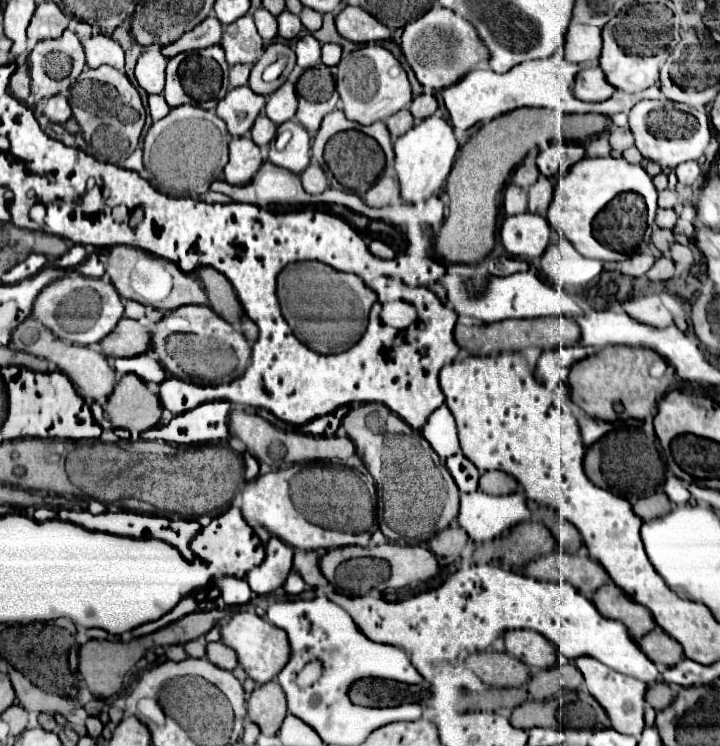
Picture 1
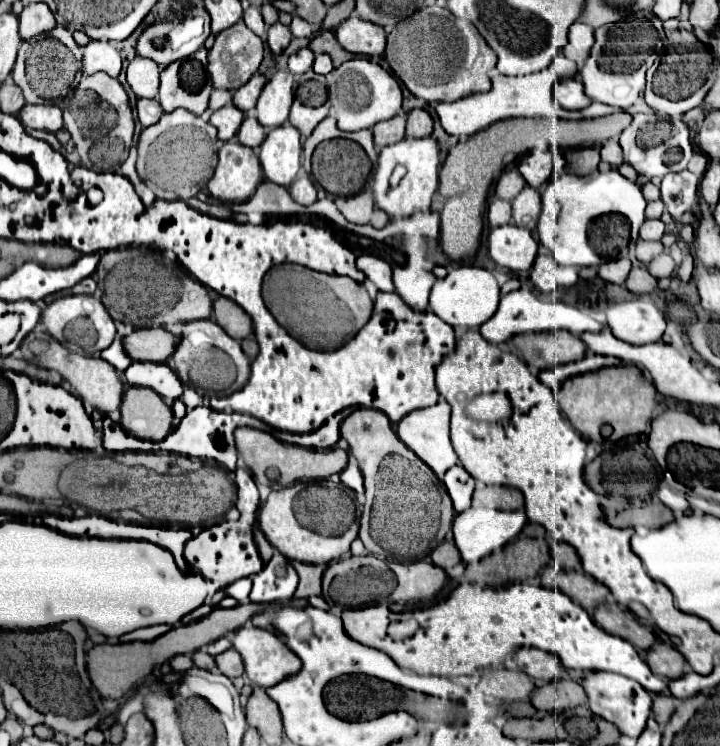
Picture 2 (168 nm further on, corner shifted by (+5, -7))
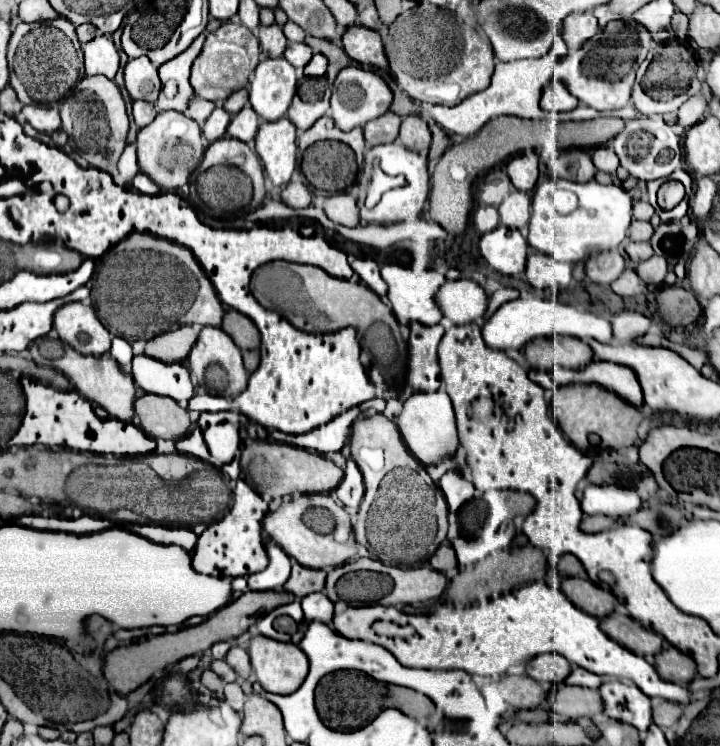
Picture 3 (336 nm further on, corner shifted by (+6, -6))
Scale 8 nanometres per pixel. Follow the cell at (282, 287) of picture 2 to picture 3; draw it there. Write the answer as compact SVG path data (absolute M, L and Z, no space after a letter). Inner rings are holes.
M274 260L254 270L250 280L250 292L264 308L276 310L292 326L304 332L336 332L340 328L352 326L358 332L358 336L362 336L366 332L366 324L384 322L394 332L394 338L400 346L400 356L408 356L408 348L402 338L398 320L394 318L394 312L380 300L376 292L372 292L368 286L360 282L334 278L318 266Z

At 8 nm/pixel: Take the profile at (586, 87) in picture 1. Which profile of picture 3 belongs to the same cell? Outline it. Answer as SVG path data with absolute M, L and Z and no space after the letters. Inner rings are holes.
M552 78L548 88L542 92L540 106L546 112L566 112L574 110L578 106L578 100L566 90L566 86L558 78Z

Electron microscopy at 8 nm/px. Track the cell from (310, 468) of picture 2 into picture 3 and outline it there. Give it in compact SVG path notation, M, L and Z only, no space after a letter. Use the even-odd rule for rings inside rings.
M252 442L244 454L240 466L252 466L246 470L256 488L274 490L276 498L290 494L328 494L332 492L344 478L344 470L338 468L332 460L286 444L268 444L268 442Z

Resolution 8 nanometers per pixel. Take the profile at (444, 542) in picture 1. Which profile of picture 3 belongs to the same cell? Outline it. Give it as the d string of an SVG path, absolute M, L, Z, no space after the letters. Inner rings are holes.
M444 542L444 544L434 552L434 556L430 558L430 566L432 566L434 570L438 570L438 572L448 572L448 570L456 568L454 548L452 548L448 542Z

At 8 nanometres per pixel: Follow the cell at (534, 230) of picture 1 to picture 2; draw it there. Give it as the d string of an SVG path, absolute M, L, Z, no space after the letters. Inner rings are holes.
M517 225L495 227L489 235L491 259L509 271L529 271L537 255L533 233Z

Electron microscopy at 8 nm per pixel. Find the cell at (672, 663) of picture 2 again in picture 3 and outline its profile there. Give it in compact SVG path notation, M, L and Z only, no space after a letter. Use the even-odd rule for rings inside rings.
M668 646L660 654L656 654L654 666L656 666L660 678L680 684L680 686L688 686L698 674L696 662L688 654L676 650L674 646Z

